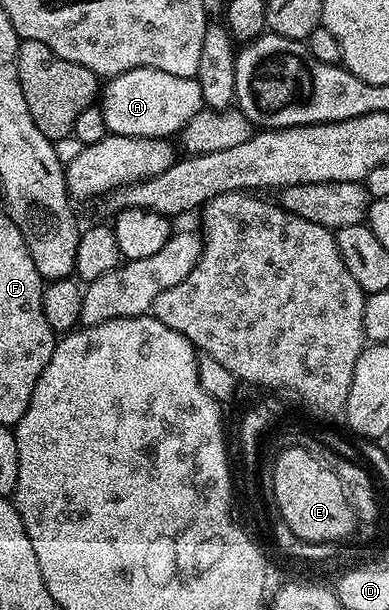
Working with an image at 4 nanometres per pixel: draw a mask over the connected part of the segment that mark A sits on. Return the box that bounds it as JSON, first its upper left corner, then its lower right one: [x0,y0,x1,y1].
[100,68,204,139]

